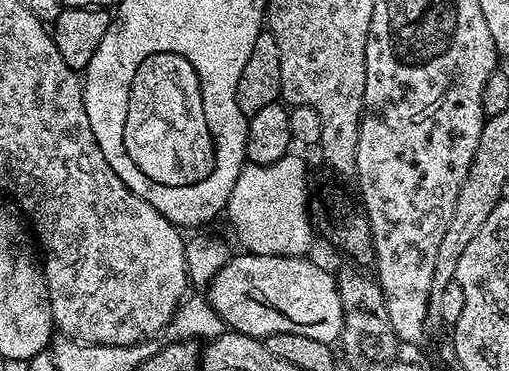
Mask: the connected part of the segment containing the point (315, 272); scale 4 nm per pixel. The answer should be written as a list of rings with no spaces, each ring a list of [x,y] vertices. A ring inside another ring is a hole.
[[[249,254],[228,257],[227,262],[215,273],[206,287],[205,297],[212,308],[221,316],[221,320],[230,329],[248,334],[254,338],[265,339],[277,332],[289,332],[293,336],[310,336],[312,340],[321,340],[335,344],[343,336],[343,309],[336,275],[322,270],[307,256],[290,254]]]

